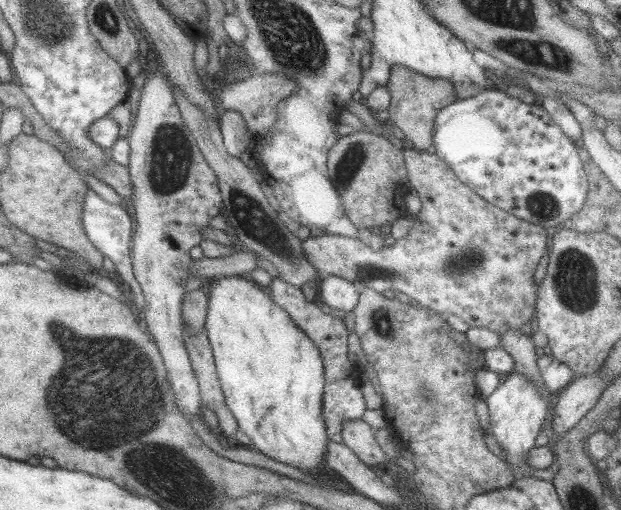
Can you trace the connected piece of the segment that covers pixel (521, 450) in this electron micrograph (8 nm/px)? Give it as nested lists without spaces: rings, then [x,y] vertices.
[[[514,369],[491,394],[484,399],[488,405],[491,419],[489,431],[507,453],[506,461],[511,466],[516,465],[516,467],[522,467],[522,469],[534,469],[534,467],[529,467],[525,457],[529,449],[535,446],[534,441],[541,432],[542,423],[546,419],[548,407],[546,407],[546,399],[542,397],[543,393],[533,381]]]

